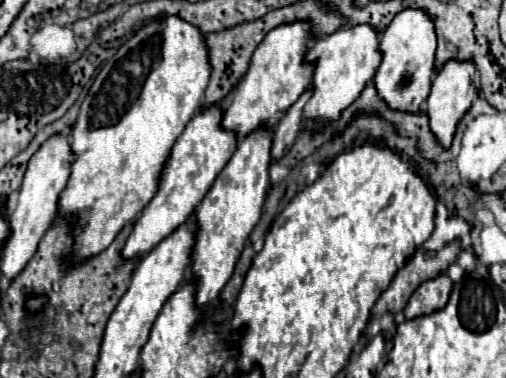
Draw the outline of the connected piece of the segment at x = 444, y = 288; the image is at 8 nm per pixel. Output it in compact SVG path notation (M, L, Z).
M441 273L437 279L433 281L425 281L409 299L407 307L403 309L405 319L415 319L421 315L431 315L439 309L443 309L449 301L453 289L453 281Z

